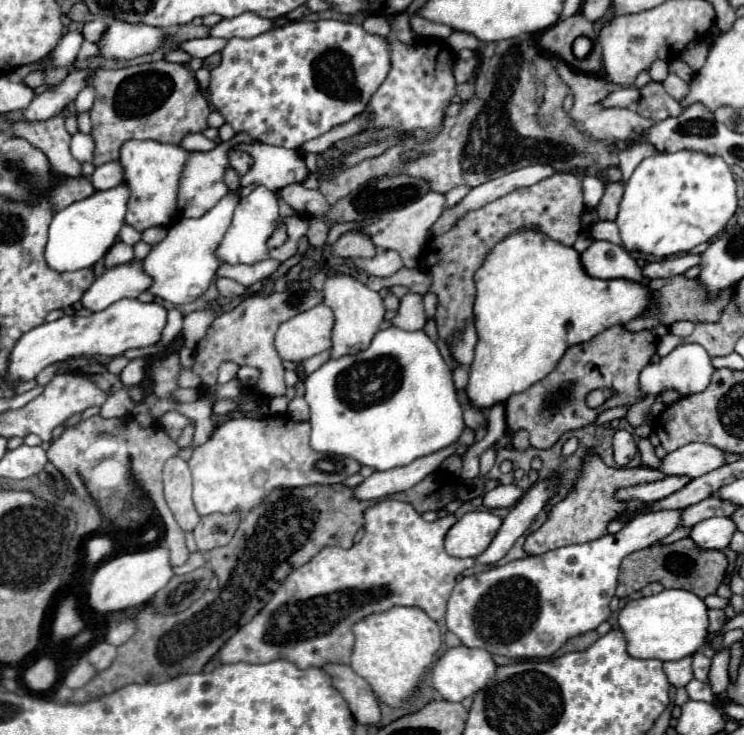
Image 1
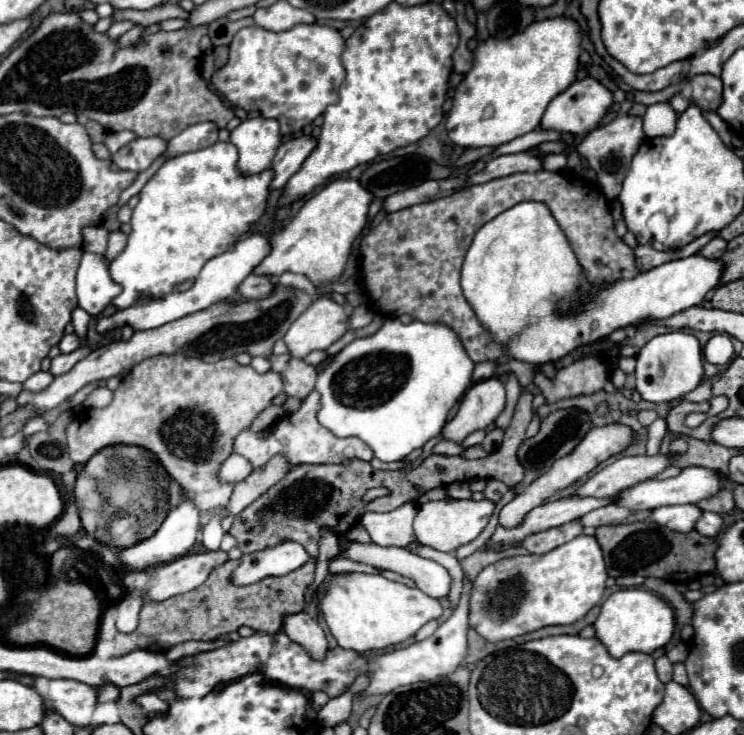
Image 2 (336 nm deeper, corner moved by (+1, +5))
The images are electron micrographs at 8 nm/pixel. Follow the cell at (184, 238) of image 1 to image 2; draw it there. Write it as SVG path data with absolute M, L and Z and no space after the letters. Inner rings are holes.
M245 119L231 131L231 143L239 151L237 167L243 175L257 175L269 169L277 147L281 145L279 123L275 119Z

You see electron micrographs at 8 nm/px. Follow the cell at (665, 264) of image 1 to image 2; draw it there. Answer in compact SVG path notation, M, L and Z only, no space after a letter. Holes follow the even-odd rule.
M715 237L715 239L711 239L697 255L701 255L701 257L707 257L707 259L717 259L723 251L725 251L725 247L727 247L727 241L723 241L723 239L719 239L719 237Z

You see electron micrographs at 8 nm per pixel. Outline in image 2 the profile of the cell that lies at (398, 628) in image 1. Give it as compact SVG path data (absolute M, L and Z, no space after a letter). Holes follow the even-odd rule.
M365 573L335 575L323 601L319 601L319 609L325 613L325 621L339 647L357 653L399 645L411 639L427 621L439 619L443 613L439 601L427 597L421 589Z

